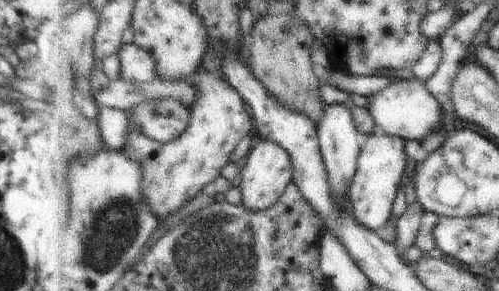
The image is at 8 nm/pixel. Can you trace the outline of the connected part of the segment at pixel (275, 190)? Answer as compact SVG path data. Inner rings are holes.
M259 139L247 159L248 163L241 172L240 188L243 206L253 212L269 210L284 197L288 186L294 181L295 168L293 168L291 154L277 142Z

